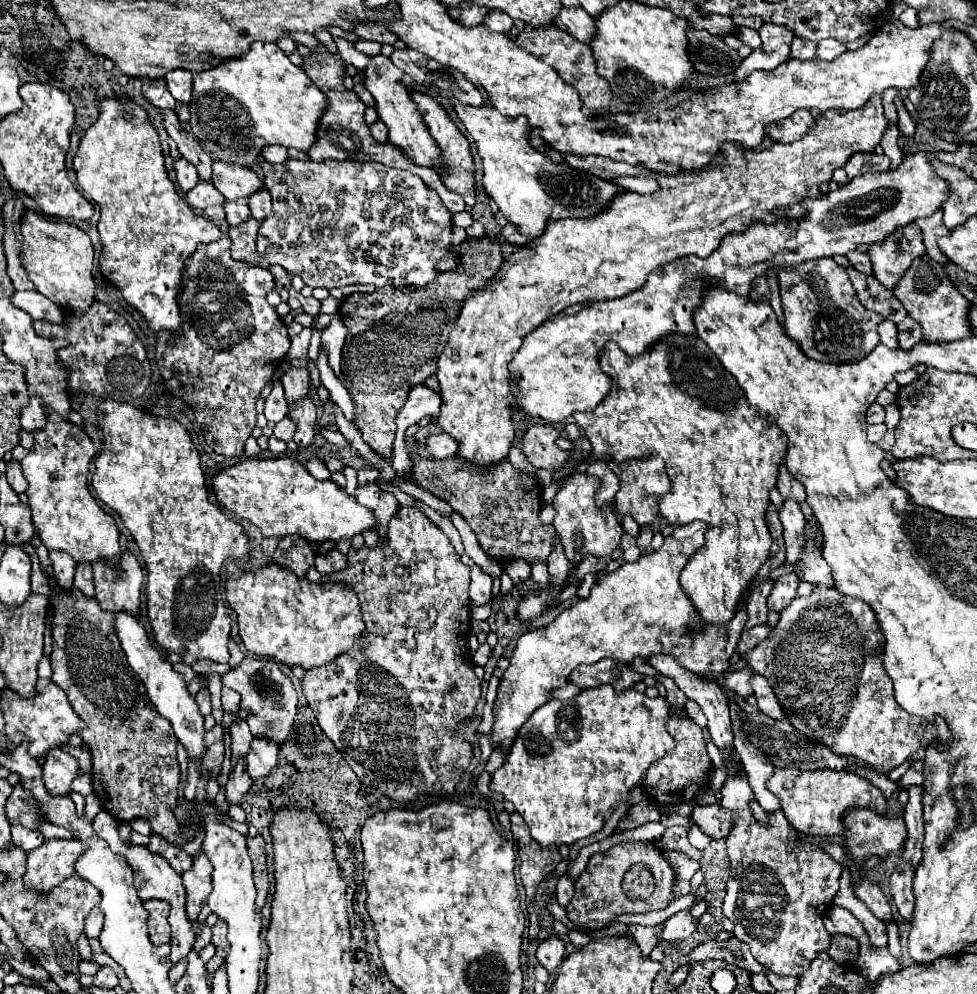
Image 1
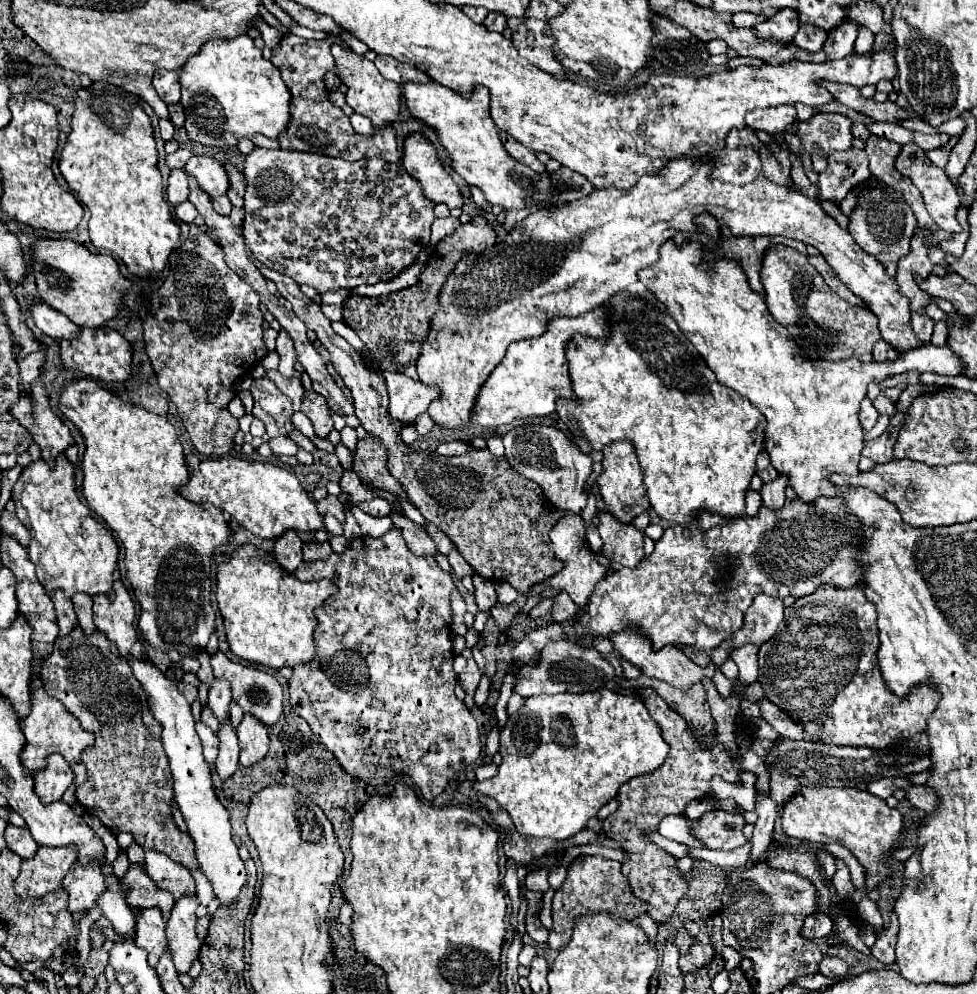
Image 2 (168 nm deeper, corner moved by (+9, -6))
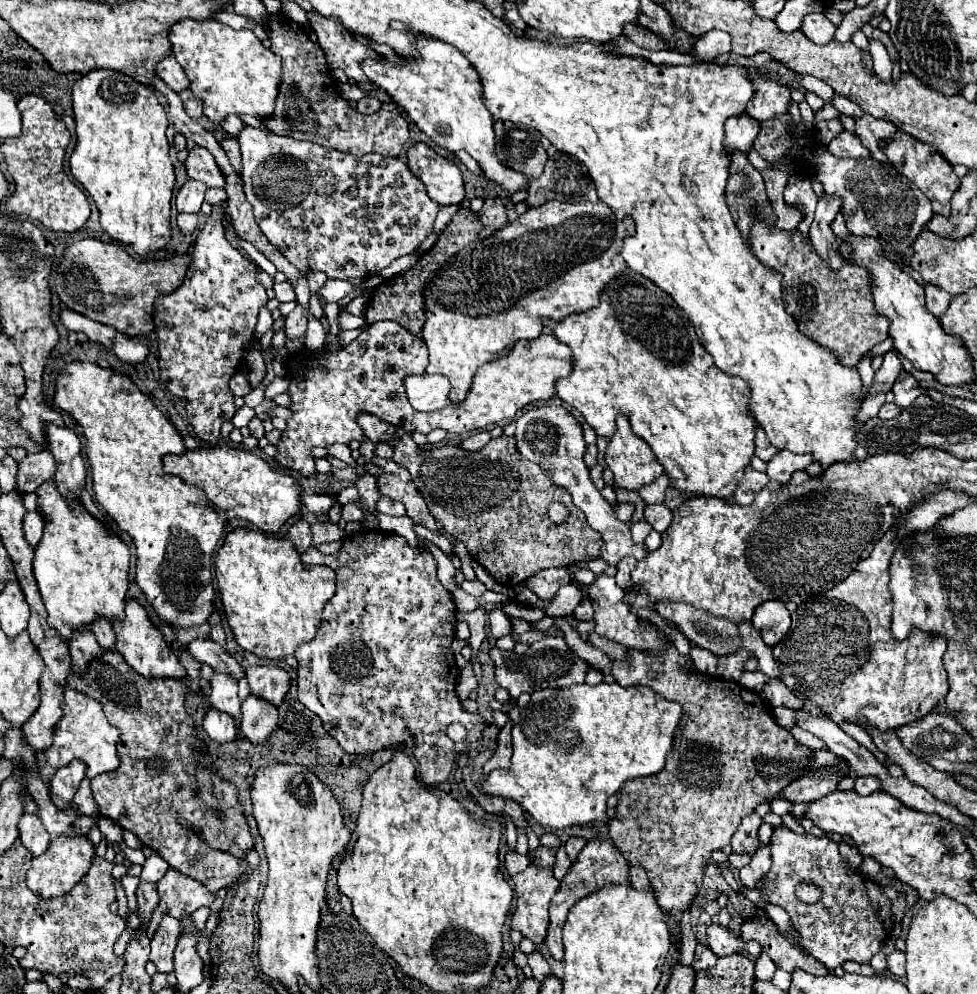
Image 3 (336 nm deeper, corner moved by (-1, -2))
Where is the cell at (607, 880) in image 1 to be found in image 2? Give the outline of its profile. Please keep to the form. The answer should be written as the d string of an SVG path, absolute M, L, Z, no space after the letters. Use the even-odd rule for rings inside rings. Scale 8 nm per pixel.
M580 855L576 857L570 865L568 865L568 875L564 885L554 893L554 901L552 901L552 919L554 919L554 927L550 929L550 937L548 937L548 945L552 949L562 949L568 945L568 941L572 939L572 929L574 929L574 921L580 915L596 915L596 913L608 913L608 915L616 915L628 921L634 921L636 917L640 917L642 913L648 911L648 903L636 899L628 885L624 875L620 873L620 863L618 861L610 861L604 857L596 857L596 855Z

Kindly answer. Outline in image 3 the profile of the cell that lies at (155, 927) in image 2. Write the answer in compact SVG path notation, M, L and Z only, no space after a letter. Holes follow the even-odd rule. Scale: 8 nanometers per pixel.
M172 917L162 919L158 931L152 937L152 951L150 951L150 961L156 965L160 973L172 973L174 967L172 957L180 935L182 935L182 923L178 919Z

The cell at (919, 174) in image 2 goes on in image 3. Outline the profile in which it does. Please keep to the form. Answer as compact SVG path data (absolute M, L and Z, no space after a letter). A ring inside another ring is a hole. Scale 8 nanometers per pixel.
M898 131L894 137L882 141L882 151L886 153L888 161L902 173L906 175L932 203L934 213L950 213L950 197L960 185L960 177L954 173L952 165L928 143L922 143L904 131Z

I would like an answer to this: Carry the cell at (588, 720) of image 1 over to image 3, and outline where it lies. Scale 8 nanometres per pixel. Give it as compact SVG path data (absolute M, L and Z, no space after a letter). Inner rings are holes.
M618 683L598 685L570 685L566 689L540 689L532 701L520 709L520 723L512 729L512 759L508 769L492 771L482 791L504 799L518 801L522 809L542 827L566 829L588 821L608 823L606 799L616 795L624 781L658 773L656 761L650 753L662 753L662 767L666 753L672 749L674 729L680 721L682 705L666 701L648 687L620 687Z

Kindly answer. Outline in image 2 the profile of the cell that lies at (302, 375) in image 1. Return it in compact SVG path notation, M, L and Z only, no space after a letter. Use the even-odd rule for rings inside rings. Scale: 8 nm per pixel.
M282 329L278 333L278 339L276 339L276 351L280 355L280 375L290 379L294 377L294 365L296 365L296 351L294 351L294 345L292 345L292 339L288 337L288 333Z

